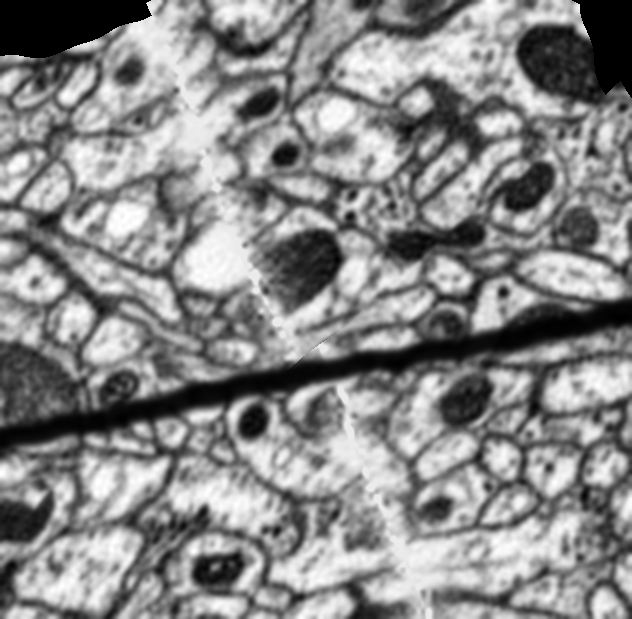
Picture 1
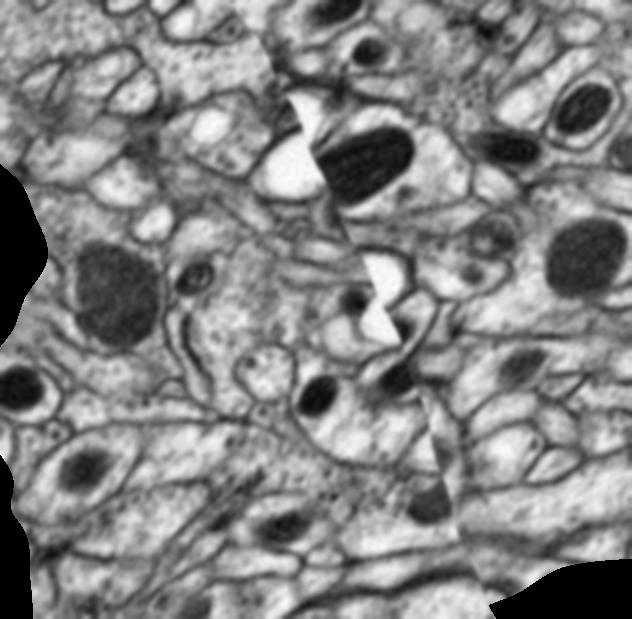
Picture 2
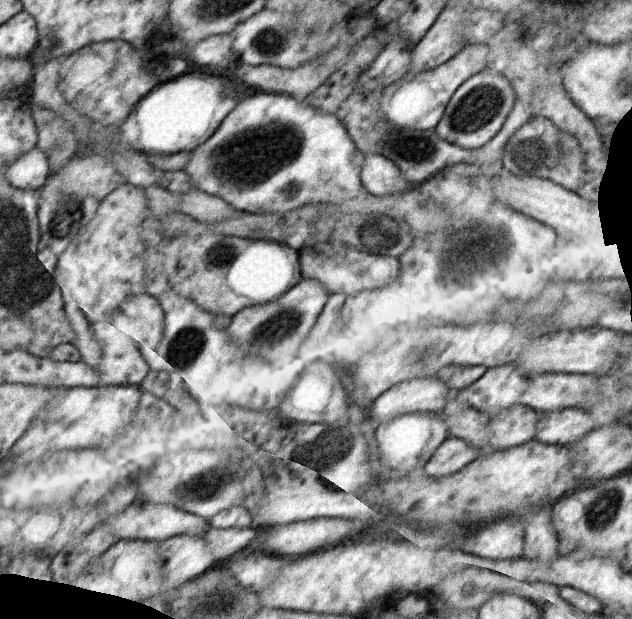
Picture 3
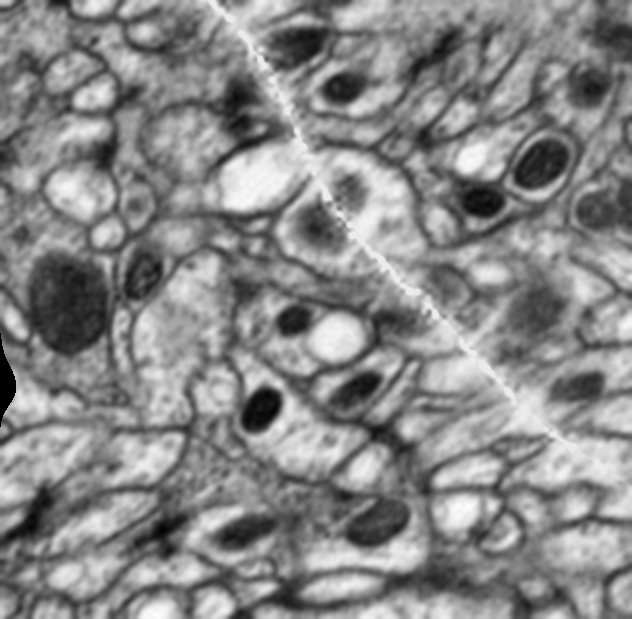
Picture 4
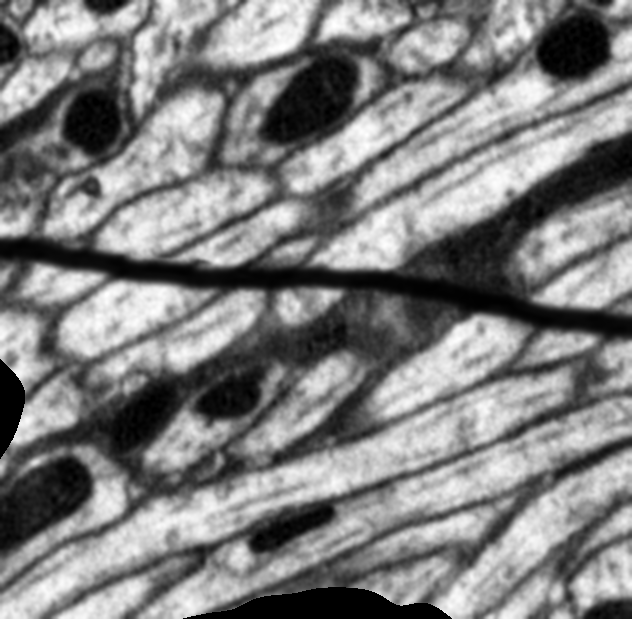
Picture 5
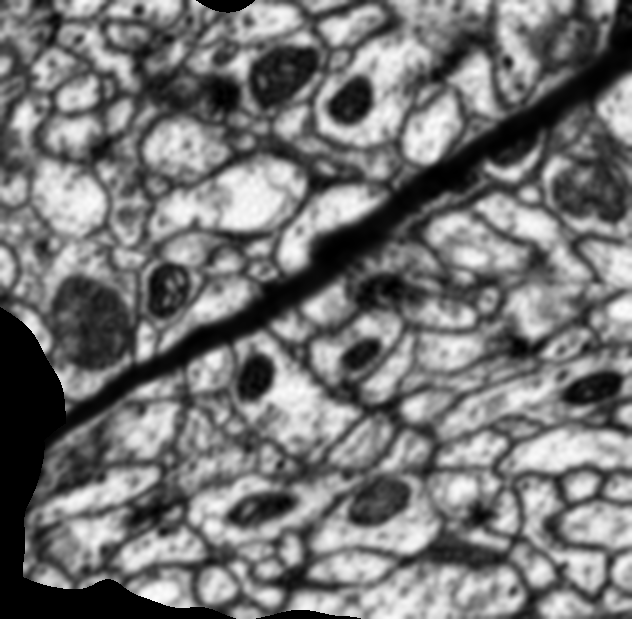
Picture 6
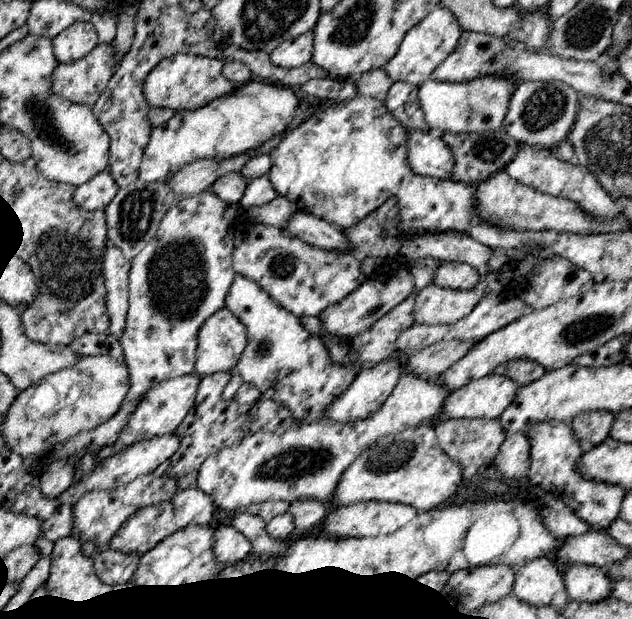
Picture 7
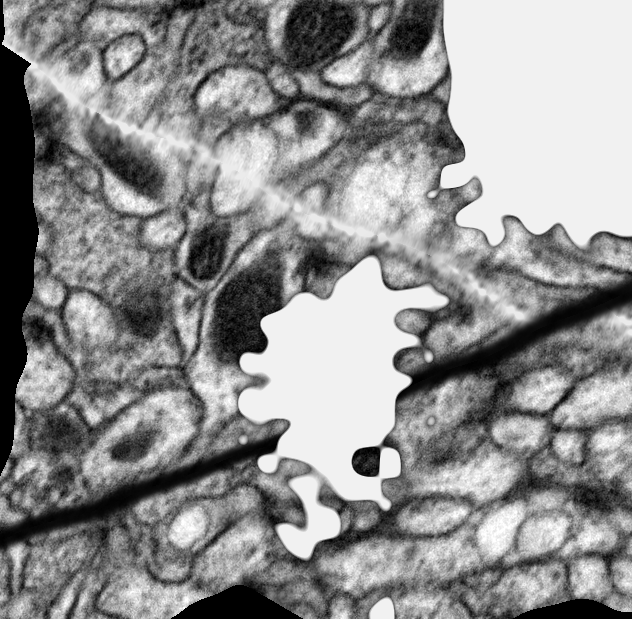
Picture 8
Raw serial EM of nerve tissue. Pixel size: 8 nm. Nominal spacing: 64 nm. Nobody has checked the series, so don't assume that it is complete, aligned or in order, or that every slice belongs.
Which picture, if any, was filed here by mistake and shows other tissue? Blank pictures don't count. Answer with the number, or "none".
5

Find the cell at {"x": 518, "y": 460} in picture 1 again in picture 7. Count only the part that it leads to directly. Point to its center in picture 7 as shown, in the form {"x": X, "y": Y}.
{"x": 555, "y": 450}

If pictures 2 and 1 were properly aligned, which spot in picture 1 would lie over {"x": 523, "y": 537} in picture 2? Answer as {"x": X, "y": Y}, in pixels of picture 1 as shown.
{"x": 481, "y": 583}

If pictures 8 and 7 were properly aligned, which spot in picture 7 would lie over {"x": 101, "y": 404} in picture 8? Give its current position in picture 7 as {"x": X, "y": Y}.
{"x": 31, "y": 368}

